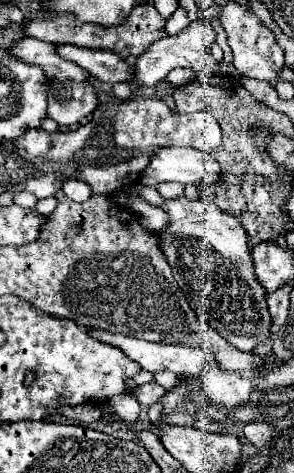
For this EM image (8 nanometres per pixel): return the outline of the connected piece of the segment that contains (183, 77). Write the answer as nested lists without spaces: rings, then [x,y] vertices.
[[[176,68],[176,70],[170,70],[168,76],[166,76],[166,82],[170,82],[172,86],[182,86],[182,84],[188,84],[196,78],[196,74],[188,68]]]

